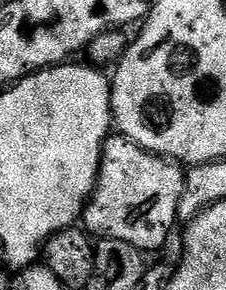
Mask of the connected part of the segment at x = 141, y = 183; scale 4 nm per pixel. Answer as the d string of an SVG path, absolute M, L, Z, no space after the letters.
M121 134L111 135L102 148L98 185L86 202L81 223L95 237L128 242L143 254L151 254L165 246L174 224L179 223L180 194L185 185L183 165L144 150Z

